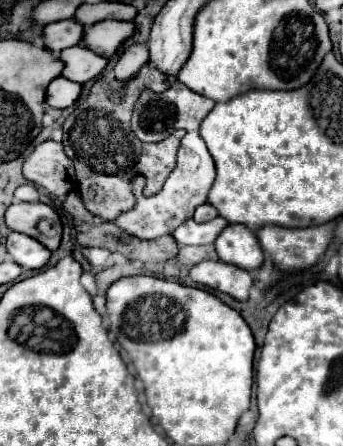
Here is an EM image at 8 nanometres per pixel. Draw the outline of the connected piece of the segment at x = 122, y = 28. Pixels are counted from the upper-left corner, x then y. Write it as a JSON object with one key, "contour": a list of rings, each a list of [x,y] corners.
{"contour":[[[99,21],[91,27],[85,27],[81,45],[101,57],[111,57],[133,31],[135,25],[131,21]]]}

